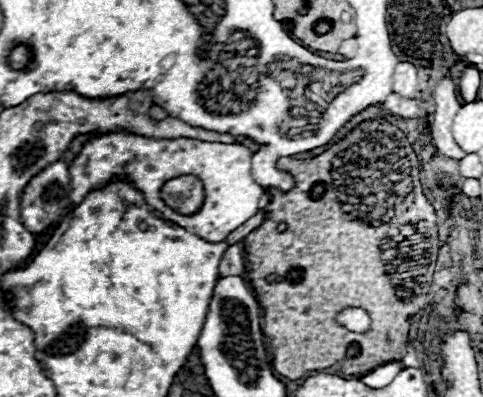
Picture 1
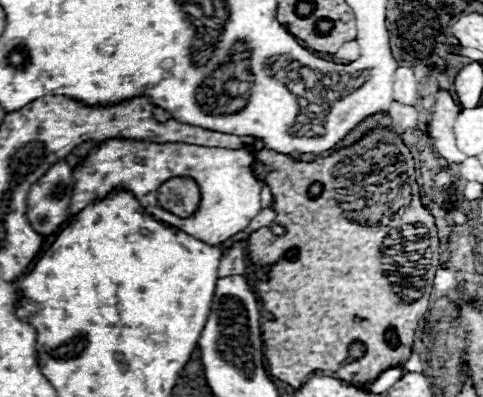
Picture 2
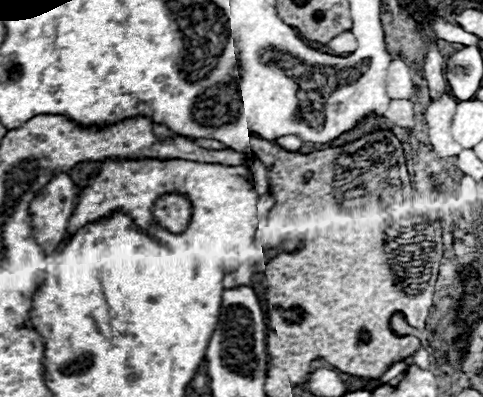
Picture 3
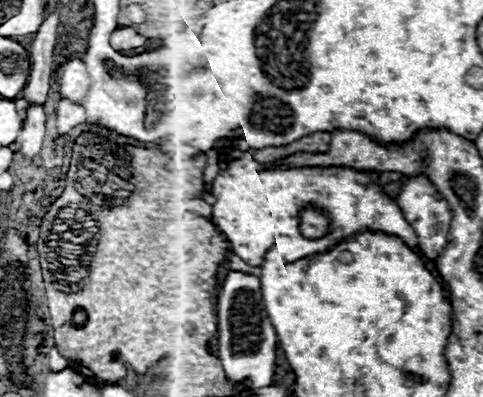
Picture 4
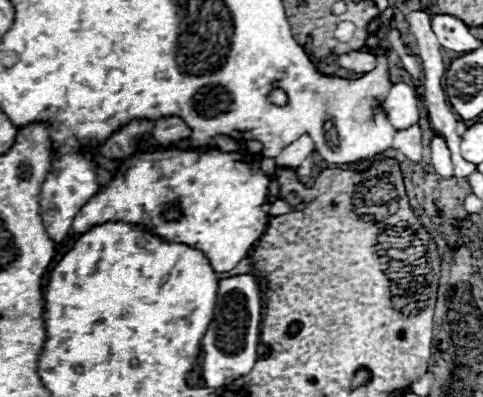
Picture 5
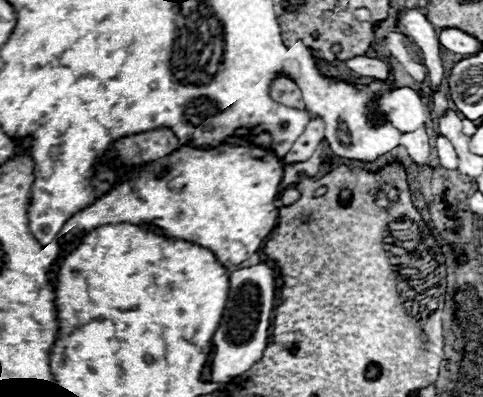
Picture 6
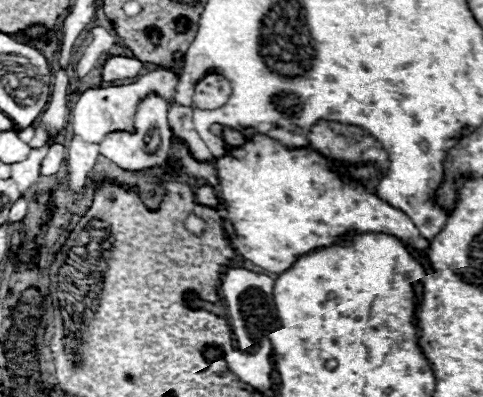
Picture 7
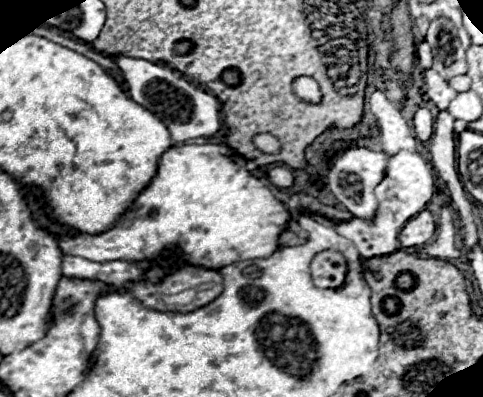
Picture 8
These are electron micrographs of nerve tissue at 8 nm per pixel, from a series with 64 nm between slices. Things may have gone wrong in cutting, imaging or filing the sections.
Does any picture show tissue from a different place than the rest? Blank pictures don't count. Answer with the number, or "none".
none

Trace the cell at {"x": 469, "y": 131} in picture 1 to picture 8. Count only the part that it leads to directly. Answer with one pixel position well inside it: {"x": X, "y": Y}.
{"x": 467, "y": 105}

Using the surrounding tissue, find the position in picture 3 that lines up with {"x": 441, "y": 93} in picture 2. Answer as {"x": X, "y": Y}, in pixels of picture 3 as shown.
{"x": 435, "y": 81}

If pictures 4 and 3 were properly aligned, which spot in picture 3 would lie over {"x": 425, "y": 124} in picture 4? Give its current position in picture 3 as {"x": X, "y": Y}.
{"x": 59, "y": 118}

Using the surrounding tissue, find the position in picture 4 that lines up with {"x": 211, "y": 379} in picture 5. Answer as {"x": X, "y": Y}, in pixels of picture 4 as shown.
{"x": 266, "y": 376}

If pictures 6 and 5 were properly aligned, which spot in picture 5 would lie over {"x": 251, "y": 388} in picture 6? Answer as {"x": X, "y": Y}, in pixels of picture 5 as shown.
{"x": 239, "y": 395}

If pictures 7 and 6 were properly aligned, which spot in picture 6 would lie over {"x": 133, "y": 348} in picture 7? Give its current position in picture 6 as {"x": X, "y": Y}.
{"x": 368, "y": 345}

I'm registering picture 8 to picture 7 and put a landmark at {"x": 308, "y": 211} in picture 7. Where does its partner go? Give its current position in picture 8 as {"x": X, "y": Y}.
{"x": 181, "y": 217}

